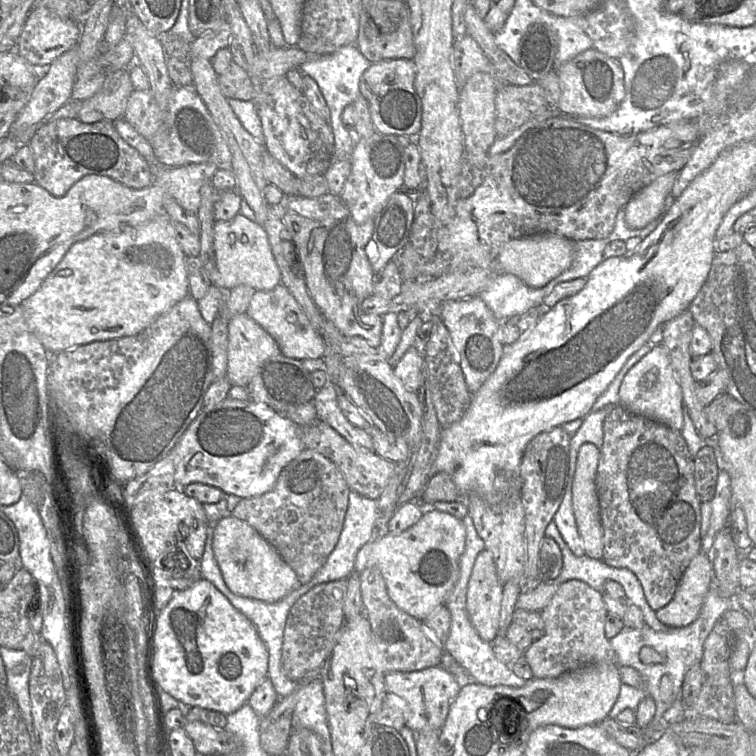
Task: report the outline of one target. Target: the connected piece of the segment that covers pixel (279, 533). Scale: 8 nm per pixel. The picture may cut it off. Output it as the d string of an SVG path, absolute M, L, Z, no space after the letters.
M305 449L281 471L275 486L260 496L242 499L230 513L247 522L279 552L299 582L309 582L324 565L341 534L349 503L350 488L339 468L321 453Z

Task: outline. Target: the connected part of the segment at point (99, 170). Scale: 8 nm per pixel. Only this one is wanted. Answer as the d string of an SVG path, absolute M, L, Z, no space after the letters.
M78 118L51 121L35 132L28 145L33 151L35 160L35 182L56 197L65 195L72 185L86 175L107 176L132 189L146 188L154 180L146 160L119 135L111 120L103 119L92 124L83 123Z

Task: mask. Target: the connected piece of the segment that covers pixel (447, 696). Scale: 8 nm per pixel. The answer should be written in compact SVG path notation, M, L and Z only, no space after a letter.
M442 666L428 667L418 671L390 671L385 674L387 693L395 693L406 705L406 726L414 734L423 730L441 730L449 708L461 686L453 674Z

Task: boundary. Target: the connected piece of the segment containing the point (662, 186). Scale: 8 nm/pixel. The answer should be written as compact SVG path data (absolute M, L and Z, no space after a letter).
M678 172L664 174L635 193L624 206L626 223L633 229L647 226L664 213L665 199L671 195Z

